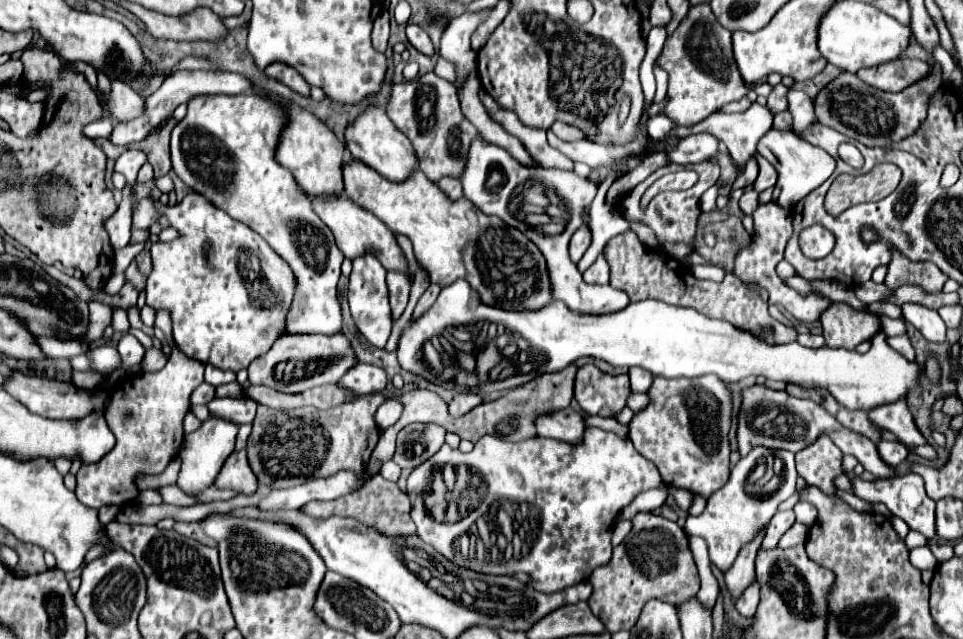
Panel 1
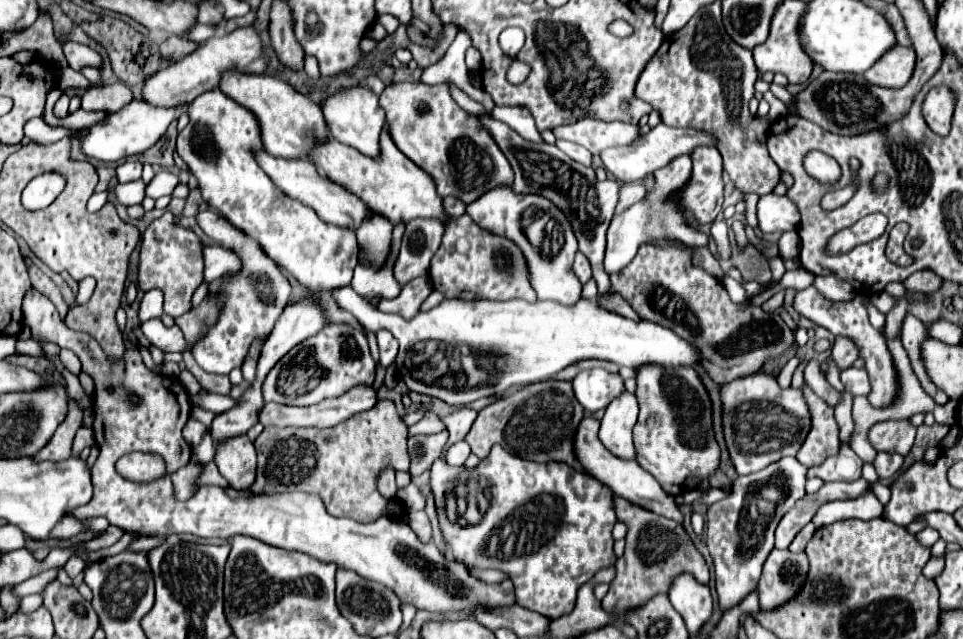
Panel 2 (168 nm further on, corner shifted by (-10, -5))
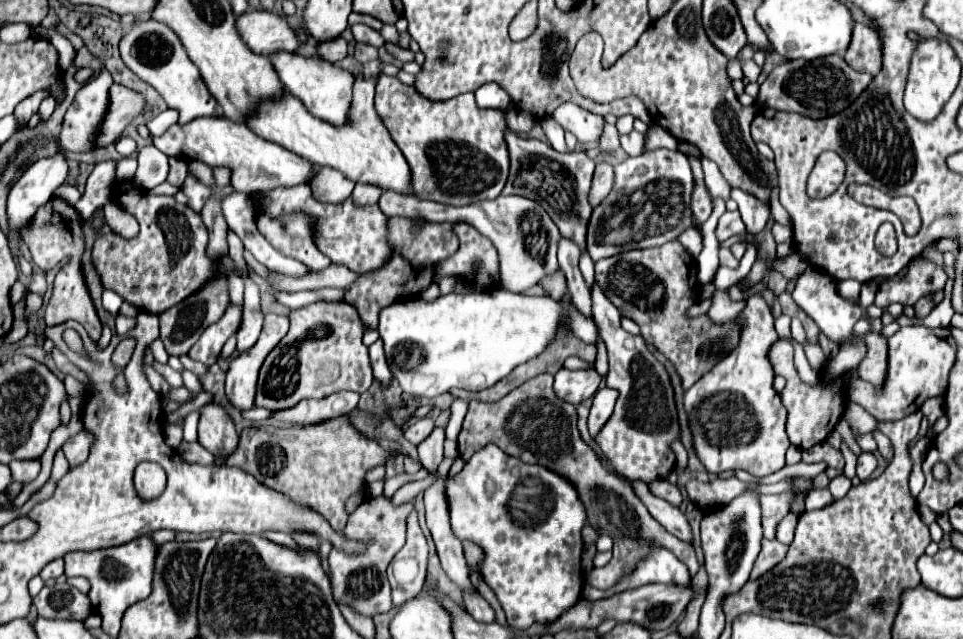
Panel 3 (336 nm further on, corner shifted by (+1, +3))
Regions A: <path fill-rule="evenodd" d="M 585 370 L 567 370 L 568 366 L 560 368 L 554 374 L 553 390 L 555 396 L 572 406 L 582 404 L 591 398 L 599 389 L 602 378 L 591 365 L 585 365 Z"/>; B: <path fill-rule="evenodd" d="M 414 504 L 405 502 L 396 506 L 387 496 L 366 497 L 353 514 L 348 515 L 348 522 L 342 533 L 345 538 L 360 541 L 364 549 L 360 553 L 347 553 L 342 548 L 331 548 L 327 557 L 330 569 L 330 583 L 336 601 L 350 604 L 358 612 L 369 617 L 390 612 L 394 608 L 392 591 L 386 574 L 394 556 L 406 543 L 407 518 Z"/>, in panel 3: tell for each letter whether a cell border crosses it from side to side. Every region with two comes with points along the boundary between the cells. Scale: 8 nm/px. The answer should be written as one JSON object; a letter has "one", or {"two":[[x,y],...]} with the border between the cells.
{"A":"one","B":"one"}

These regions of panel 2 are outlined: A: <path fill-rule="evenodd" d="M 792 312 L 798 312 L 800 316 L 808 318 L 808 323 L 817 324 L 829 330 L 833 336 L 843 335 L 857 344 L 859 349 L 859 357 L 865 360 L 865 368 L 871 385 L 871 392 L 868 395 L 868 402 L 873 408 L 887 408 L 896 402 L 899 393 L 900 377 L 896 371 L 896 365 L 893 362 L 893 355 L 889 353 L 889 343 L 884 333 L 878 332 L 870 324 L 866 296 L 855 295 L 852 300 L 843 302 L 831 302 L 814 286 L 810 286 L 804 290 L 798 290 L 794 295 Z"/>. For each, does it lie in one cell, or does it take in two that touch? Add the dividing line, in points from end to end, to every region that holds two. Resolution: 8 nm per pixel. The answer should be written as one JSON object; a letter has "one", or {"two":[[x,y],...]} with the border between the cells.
{"A":"one"}

